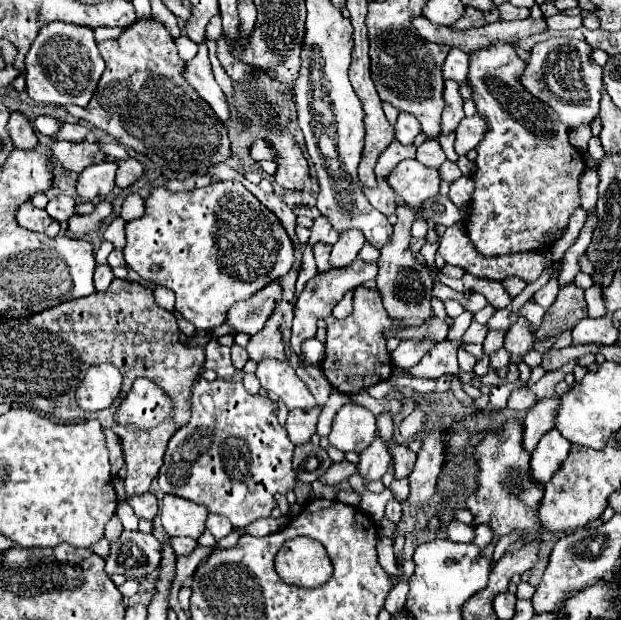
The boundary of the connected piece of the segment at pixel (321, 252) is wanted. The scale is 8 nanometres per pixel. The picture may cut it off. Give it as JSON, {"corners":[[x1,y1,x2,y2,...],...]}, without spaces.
{"corners":[[318,242,318,244,314,244,312,252,314,252,314,260,316,260,318,272,326,272,326,270,332,268,332,266,328,264,328,254,330,254,330,246,328,246,328,244]]}

